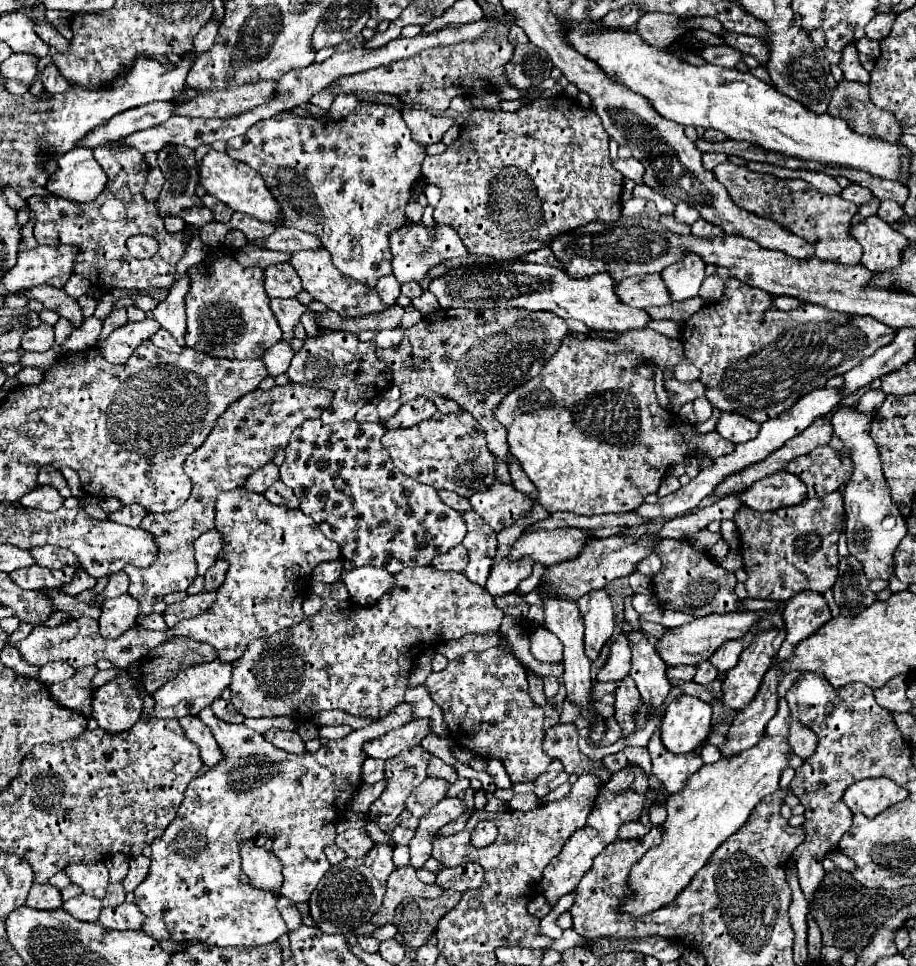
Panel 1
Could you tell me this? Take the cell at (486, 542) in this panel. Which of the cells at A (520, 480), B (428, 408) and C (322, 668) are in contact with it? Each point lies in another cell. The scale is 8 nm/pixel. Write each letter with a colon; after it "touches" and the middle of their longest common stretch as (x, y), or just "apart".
A: apart
B: apart
C: touches (472, 581)

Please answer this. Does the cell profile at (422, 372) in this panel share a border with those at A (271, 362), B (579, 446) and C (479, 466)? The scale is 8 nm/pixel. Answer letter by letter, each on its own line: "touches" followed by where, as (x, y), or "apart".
A: apart
B: touches (515, 388)
C: touches (480, 428)

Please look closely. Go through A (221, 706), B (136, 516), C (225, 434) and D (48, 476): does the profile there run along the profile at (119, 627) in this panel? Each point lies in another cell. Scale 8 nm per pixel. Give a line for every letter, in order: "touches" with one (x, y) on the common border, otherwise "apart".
A: apart
B: apart
C: touches (136, 600)
D: apart

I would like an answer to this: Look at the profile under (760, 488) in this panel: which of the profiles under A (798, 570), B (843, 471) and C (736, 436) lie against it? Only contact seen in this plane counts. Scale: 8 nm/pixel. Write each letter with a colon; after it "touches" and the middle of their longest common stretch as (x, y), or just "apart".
A: touches (772, 510)
B: touches (800, 480)
C: apart

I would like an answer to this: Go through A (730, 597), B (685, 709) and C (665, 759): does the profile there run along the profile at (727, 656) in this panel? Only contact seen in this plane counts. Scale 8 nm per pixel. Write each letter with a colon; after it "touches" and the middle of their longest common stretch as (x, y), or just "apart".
A: apart
B: apart
C: apart

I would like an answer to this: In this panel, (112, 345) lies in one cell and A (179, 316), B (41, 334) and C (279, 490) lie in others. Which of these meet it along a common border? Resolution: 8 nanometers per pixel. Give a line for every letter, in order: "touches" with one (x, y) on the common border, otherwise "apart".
A: touches (157, 321)
B: apart
C: apart

